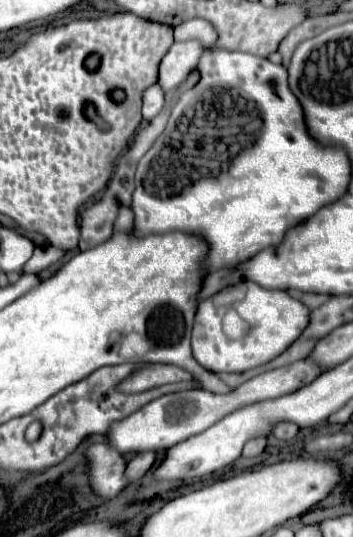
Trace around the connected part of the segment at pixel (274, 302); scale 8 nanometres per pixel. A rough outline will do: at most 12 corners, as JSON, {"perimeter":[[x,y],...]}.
{"perimeter":[[246,282],[232,308],[250,326],[222,332],[224,308],[200,302],[192,356],[216,374],[270,362],[300,338],[310,308]]}

